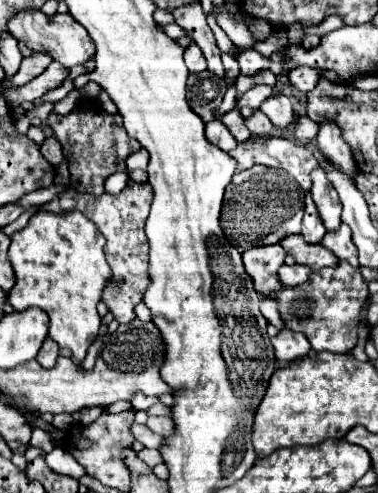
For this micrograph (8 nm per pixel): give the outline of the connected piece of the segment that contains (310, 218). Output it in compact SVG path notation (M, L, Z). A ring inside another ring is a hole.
M306 197L306 211L304 211L304 219L302 219L302 237L308 243L320 243L324 237L324 225L320 223L320 215L316 211L316 205L312 203L312 197Z

